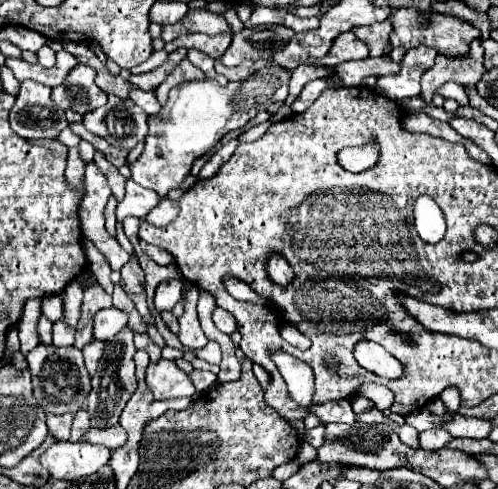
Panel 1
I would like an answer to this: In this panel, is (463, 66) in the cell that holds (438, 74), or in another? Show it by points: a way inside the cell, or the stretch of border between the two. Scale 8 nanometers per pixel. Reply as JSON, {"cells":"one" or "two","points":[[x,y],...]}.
{"cells":"one","points":[[450,68]]}

